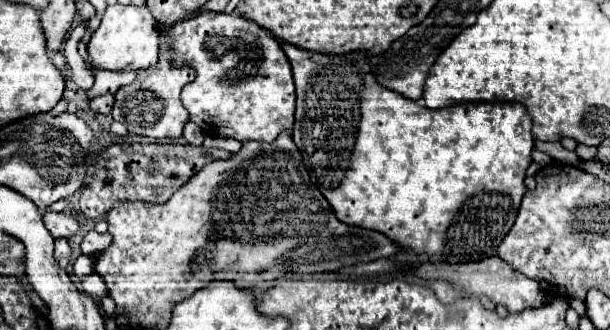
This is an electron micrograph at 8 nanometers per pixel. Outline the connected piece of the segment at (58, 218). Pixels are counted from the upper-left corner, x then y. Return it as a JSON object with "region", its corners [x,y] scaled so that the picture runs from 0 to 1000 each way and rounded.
{"region":[[[74,639],[70,645],[70,670],[74,670],[74,688],[80,694],[80,706],[90,724],[97,724],[97,718],[113,724],[130,694],[130,676],[120,658],[113,658],[107,645],[93,645],[93,639]]]}

